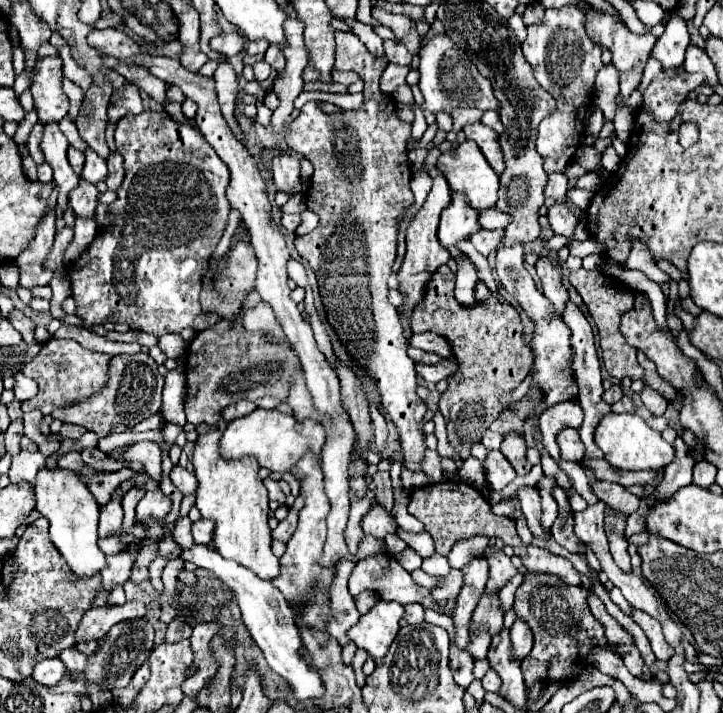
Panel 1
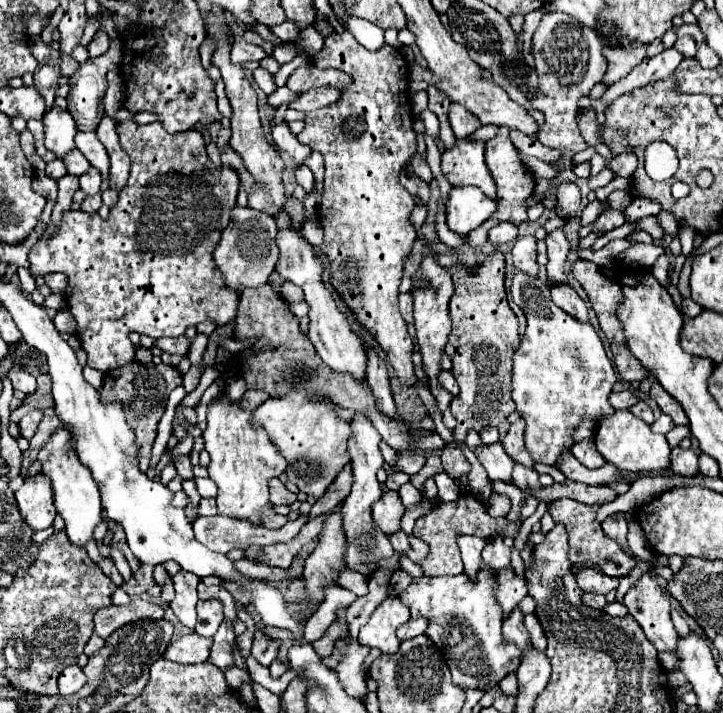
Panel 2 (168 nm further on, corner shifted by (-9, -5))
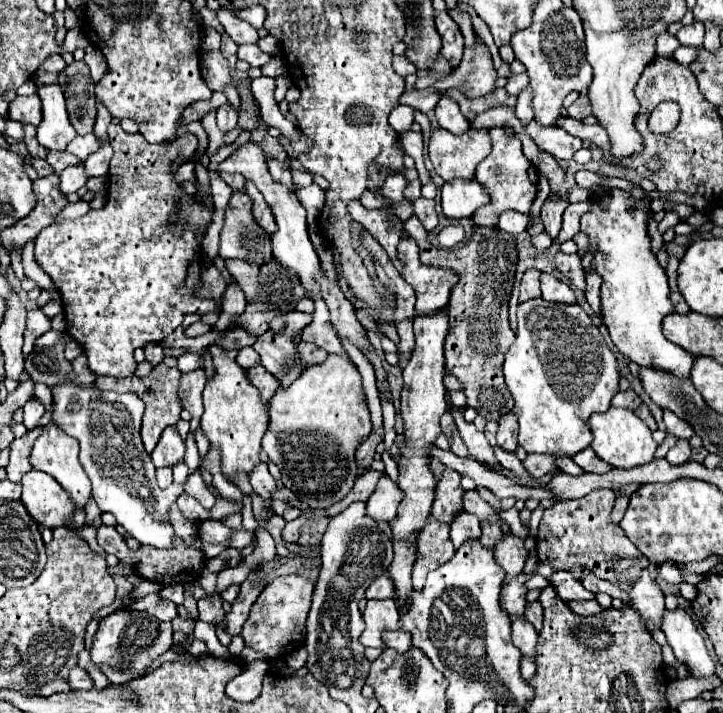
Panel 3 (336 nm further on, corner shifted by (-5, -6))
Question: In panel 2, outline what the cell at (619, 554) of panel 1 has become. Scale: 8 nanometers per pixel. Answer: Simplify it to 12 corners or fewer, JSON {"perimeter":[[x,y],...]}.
{"perimeter":[[607,517],[601,525],[609,539],[633,555],[625,519]]}

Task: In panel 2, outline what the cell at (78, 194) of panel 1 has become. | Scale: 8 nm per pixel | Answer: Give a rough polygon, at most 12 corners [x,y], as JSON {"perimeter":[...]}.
{"perimeter":[[91,167],[79,177],[87,197],[101,193],[101,175]]}

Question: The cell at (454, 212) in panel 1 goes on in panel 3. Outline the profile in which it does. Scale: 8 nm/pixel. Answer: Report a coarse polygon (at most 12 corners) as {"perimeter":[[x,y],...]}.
{"perimeter":[[477,180],[441,188],[447,218],[469,218],[489,194]]}

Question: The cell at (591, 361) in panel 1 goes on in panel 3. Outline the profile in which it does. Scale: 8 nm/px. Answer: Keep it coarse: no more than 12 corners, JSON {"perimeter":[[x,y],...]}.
{"perimeter":[[541,274],[547,302],[577,302],[573,290],[551,274]]}

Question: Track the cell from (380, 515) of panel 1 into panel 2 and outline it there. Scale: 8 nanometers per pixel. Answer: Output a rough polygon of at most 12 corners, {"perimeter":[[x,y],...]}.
{"perimeter":[[385,491],[373,505],[373,521],[393,535],[405,513],[399,493]]}

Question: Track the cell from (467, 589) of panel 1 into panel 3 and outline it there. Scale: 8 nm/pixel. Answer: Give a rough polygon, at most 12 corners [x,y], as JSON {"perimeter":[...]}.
{"perimeter":[[461,512],[451,522],[451,540],[459,548],[477,540],[481,526],[477,516]]}

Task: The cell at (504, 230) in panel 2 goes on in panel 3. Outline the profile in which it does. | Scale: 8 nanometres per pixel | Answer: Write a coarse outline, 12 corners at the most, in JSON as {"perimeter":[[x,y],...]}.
{"perimeter":[[503,212],[499,228],[521,234],[529,216],[521,212]]}

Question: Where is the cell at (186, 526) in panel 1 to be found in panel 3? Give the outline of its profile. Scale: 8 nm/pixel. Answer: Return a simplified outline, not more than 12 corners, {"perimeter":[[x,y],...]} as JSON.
{"perimeter":[[189,432],[185,446],[185,462],[191,472],[199,468],[199,452]]}

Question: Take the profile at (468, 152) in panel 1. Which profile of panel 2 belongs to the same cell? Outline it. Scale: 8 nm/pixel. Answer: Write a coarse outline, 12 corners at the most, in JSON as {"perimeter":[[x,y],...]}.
{"perimeter":[[459,139],[443,153],[453,187],[479,187],[497,201],[485,143]]}

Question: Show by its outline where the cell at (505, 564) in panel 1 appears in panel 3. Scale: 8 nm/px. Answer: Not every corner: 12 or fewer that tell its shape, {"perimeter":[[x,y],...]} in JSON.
{"perimeter":[[481,520],[481,544],[495,548],[503,534],[499,522]]}

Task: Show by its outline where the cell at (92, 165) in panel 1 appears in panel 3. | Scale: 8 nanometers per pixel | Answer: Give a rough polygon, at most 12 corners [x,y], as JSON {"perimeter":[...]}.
{"perimeter":[[95,134],[75,136],[67,152],[85,160],[97,152],[99,140]]}

